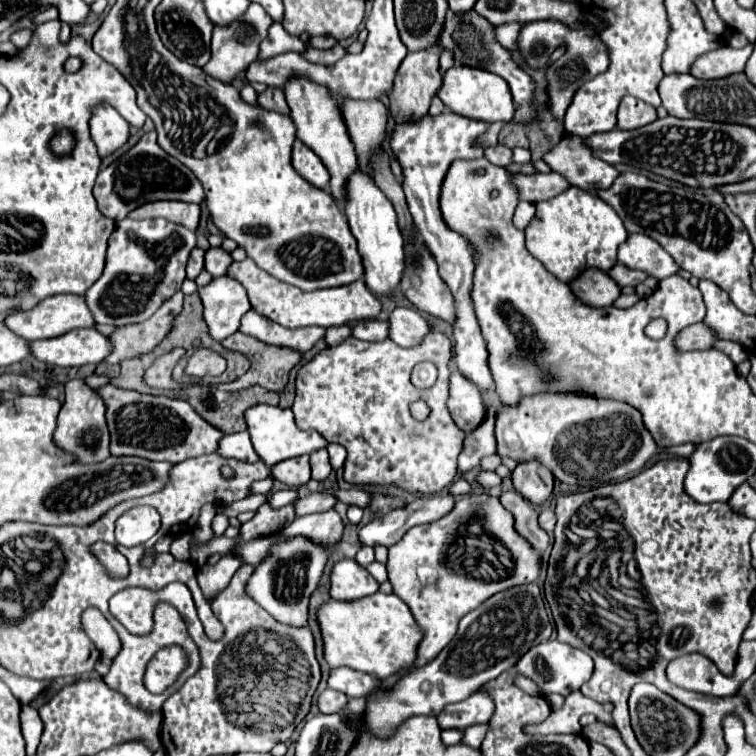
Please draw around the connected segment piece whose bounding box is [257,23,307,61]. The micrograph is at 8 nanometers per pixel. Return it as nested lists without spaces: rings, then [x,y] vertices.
[[[273,23],[269,27],[267,37],[259,45],[259,57],[257,59],[267,61],[269,57],[277,57],[277,55],[289,53],[289,51],[295,51],[295,53],[303,55],[305,49],[307,49],[307,45],[299,37],[293,37],[291,33],[287,33],[281,23]]]

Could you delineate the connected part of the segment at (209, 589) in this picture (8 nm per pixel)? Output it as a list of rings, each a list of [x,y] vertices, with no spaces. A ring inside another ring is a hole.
[[[223,555],[217,565],[205,565],[199,569],[197,583],[209,603],[213,601],[213,597],[217,597],[217,593],[221,593],[229,585],[229,581],[231,581],[233,573],[239,569],[239,565],[241,565],[241,561],[237,557]]]

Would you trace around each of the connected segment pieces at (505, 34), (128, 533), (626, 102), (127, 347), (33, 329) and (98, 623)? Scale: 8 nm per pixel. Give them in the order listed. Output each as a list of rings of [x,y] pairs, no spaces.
[[[505,23],[505,25],[497,25],[495,27],[495,37],[497,41],[509,49],[509,51],[517,51],[517,35],[519,35],[521,23]]]
[[[149,505],[131,508],[117,519],[115,539],[119,545],[135,547],[149,541],[161,526],[157,510]]]
[[[623,97],[617,119],[619,119],[617,121],[619,129],[637,129],[653,123],[657,119],[657,113],[655,107],[647,105],[645,101],[639,101],[635,97]]]
[[[177,291],[147,321],[117,327],[109,335],[109,341],[113,341],[113,353],[109,353],[109,357],[105,361],[119,363],[123,359],[133,357],[135,353],[141,355],[141,353],[151,351],[169,333],[173,319],[181,311],[181,305],[183,305],[183,293]]]
[[[53,295],[43,299],[41,303],[37,303],[33,309],[29,311],[13,311],[7,319],[5,319],[7,329],[11,329],[13,333],[17,333],[19,337],[33,341],[33,339],[49,339],[49,337],[59,337],[71,329],[79,329],[79,327],[93,327],[95,321],[85,305],[83,297],[77,295]]]
[[[87,609],[81,617],[85,633],[91,637],[91,641],[97,645],[101,655],[114,659],[121,649],[120,639],[113,631],[111,623],[101,615],[99,609]]]

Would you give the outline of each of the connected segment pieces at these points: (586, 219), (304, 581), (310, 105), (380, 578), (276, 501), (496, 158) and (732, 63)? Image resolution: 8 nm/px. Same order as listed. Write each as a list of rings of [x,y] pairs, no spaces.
[[[569,187],[551,201],[537,203],[537,213],[525,229],[527,251],[539,259],[549,273],[569,283],[587,267],[609,271],[617,261],[617,247],[627,239],[619,215],[589,191]]]
[[[293,537],[293,541],[277,541],[277,545],[273,545],[273,553],[269,555],[271,557],[267,557],[265,561],[261,561],[261,565],[255,567],[253,577],[249,577],[247,593],[277,621],[295,627],[305,627],[309,597],[319,583],[331,549],[321,549],[321,545],[305,541],[305,537]]]
[[[295,77],[285,85],[285,99],[291,107],[291,119],[297,127],[297,139],[301,139],[305,145],[309,145],[309,149],[313,149],[313,153],[317,153],[317,157],[321,157],[331,175],[329,193],[339,205],[345,205],[345,181],[349,181],[349,173],[357,171],[357,155],[341,119],[339,101],[325,87],[307,81],[305,77]]]
[[[374,561],[366,569],[380,584],[388,580],[387,570],[384,564]]]
[[[294,490],[277,491],[277,493],[273,493],[273,495],[269,497],[269,505],[271,505],[273,509],[281,509],[281,507],[289,505],[295,497],[298,497],[298,493]]]
[[[495,145],[495,147],[489,147],[485,149],[485,159],[489,163],[495,163],[495,165],[509,165],[511,163],[511,149],[509,147],[503,147],[503,145]]]
[[[729,45],[713,49],[709,53],[703,53],[693,63],[693,69],[689,71],[697,79],[719,79],[727,77],[731,73],[739,73],[745,69],[745,63],[753,51],[753,45],[747,45],[743,49],[733,49]]]

